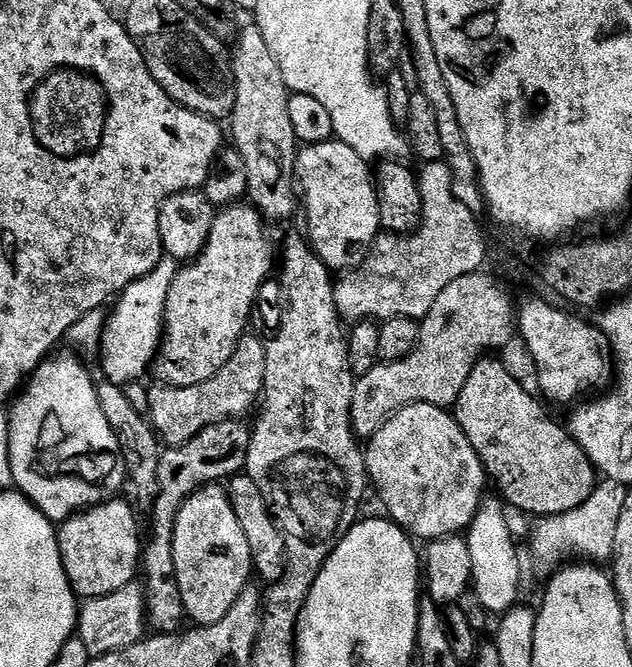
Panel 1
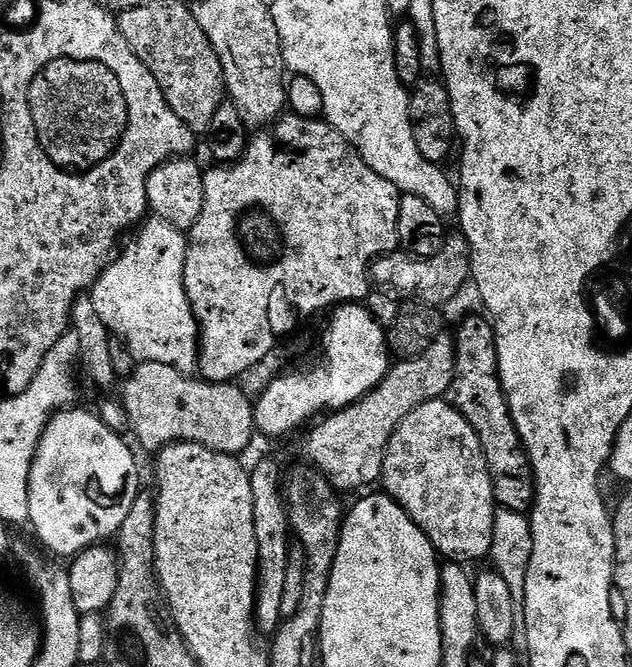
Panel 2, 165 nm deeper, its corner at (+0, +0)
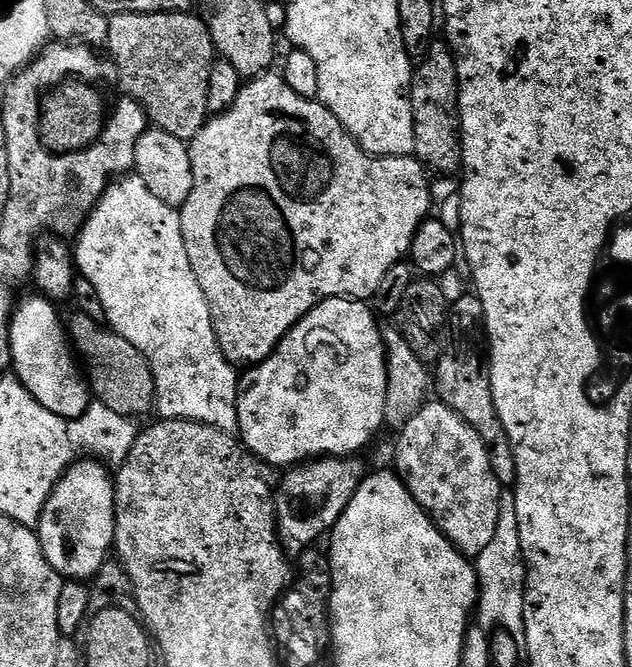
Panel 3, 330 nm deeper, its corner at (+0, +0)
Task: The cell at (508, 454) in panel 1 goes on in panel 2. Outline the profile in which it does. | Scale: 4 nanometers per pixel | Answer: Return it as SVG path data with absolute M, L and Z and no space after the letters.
M479 315L466 317L457 326L456 332L454 331L456 361L447 399L452 407L464 415L466 422L474 426L482 442L497 505L515 512L527 513L534 503L532 466L528 462L528 453L524 451L520 435L512 421L508 399L504 396L504 387L500 385L495 327L487 315Z

